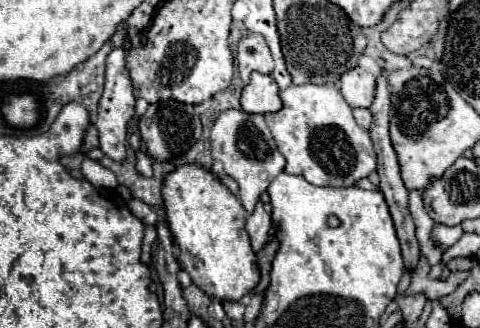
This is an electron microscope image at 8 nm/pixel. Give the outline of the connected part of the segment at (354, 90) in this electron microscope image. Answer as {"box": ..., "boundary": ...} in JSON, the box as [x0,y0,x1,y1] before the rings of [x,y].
{"box":[340,66,376,108],"boundary":[[[356,66],[340,76],[340,92],[352,108],[370,108],[376,92],[376,78]]]}

